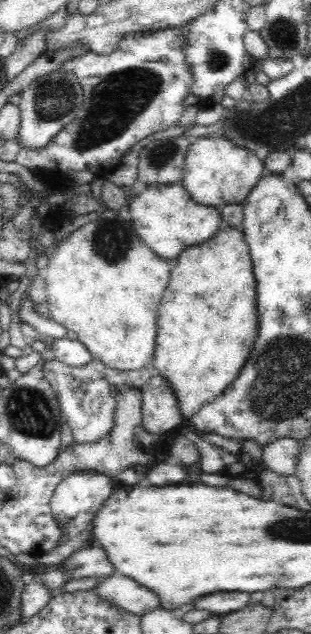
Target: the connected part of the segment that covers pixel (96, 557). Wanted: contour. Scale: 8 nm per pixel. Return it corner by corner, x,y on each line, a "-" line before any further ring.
99,546
79,548
66,560
60,562
68,581
79,581
79,579
99,579
113,574
111,564
106,560
104,551

